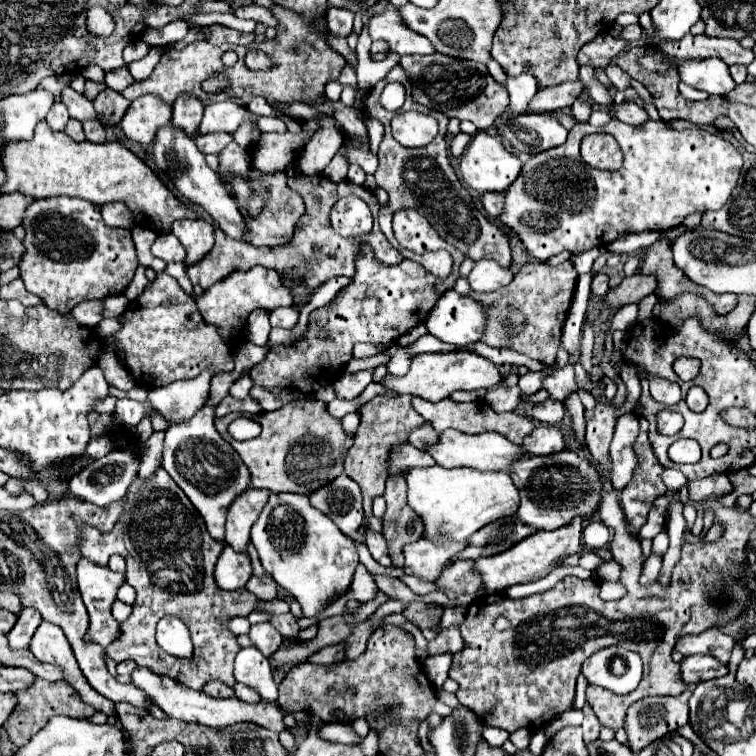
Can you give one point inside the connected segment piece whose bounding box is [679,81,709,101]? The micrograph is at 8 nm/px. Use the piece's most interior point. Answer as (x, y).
(688, 92)

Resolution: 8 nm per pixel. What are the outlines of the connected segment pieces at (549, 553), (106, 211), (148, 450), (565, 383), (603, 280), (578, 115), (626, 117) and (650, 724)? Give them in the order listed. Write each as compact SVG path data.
M574 520L568 528L558 528L554 532L536 532L530 538L514 544L510 550L490 556L490 558L478 558L476 568L482 576L482 582L486 584L488 592L504 592L508 586L514 584L526 584L536 582L544 578L552 568L562 562L562 558L568 558L572 554L578 554L582 550L582 520Z
M110 202L110 204L104 204L102 208L102 216L104 216L104 222L108 226L114 226L114 228L126 228L126 230L132 230L136 224L134 224L134 216L132 212L126 208L126 204L122 202Z
M154 432L144 444L146 444L146 448L144 448L144 458L142 458L142 480L150 478L162 462L164 432Z
M568 364L560 370L554 370L550 376L544 378L544 390L550 392L550 396L558 402L564 402L570 392L576 392L576 380L574 380L574 366Z
M604 272L594 274L594 280L592 280L592 294L604 296L606 292L608 292L608 274L604 274Z
M578 98L574 104L572 104L572 116L576 118L576 122L588 122L592 114L592 104L588 100L582 100Z
M626 102L622 106L614 106L614 116L626 124L632 124L632 126L638 126L638 124L644 124L648 120L648 114L644 108L636 106L634 102Z
M694 686L680 696L650 696L628 708L624 730L628 732L630 750L634 754L688 722L688 698L692 688Z

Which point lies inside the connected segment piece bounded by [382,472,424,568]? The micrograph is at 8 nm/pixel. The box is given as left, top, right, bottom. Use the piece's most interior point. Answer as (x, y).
(401, 526)

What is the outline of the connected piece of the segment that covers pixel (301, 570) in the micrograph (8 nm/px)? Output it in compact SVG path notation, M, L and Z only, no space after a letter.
M272 494L260 512L258 520L252 526L250 540L258 550L260 562L264 570L282 586L288 590L302 606L304 616L310 620L318 620L320 612L326 608L326 604L336 596L350 588L354 568L358 566L358 550L356 544L340 532L340 528L322 512L318 512L314 506L310 506L310 500L300 494Z

